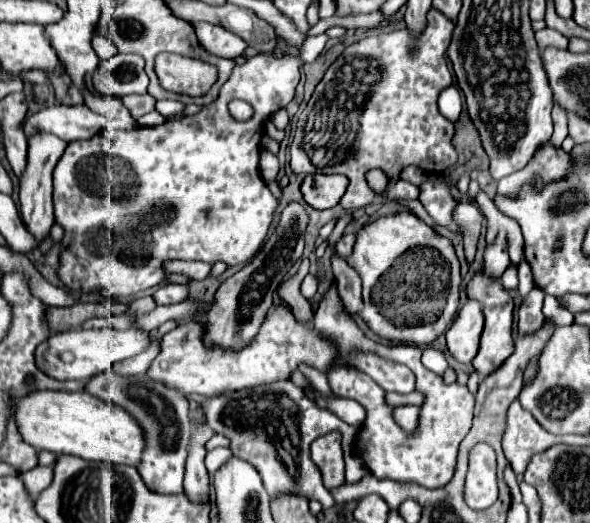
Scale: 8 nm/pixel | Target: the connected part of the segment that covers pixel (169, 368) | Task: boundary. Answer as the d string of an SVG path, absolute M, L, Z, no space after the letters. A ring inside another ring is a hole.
M280 306L266 316L256 340L242 352L226 352L220 348L206 350L202 344L202 332L202 324L178 324L162 338L160 352L146 374L158 380L158 384L166 384L166 388L174 388L182 394L216 396L220 392L250 388L272 380L286 380L300 362L308 362L322 372L338 362L338 352L330 342L322 340L314 330L308 332L306 326L294 320L290 310Z

